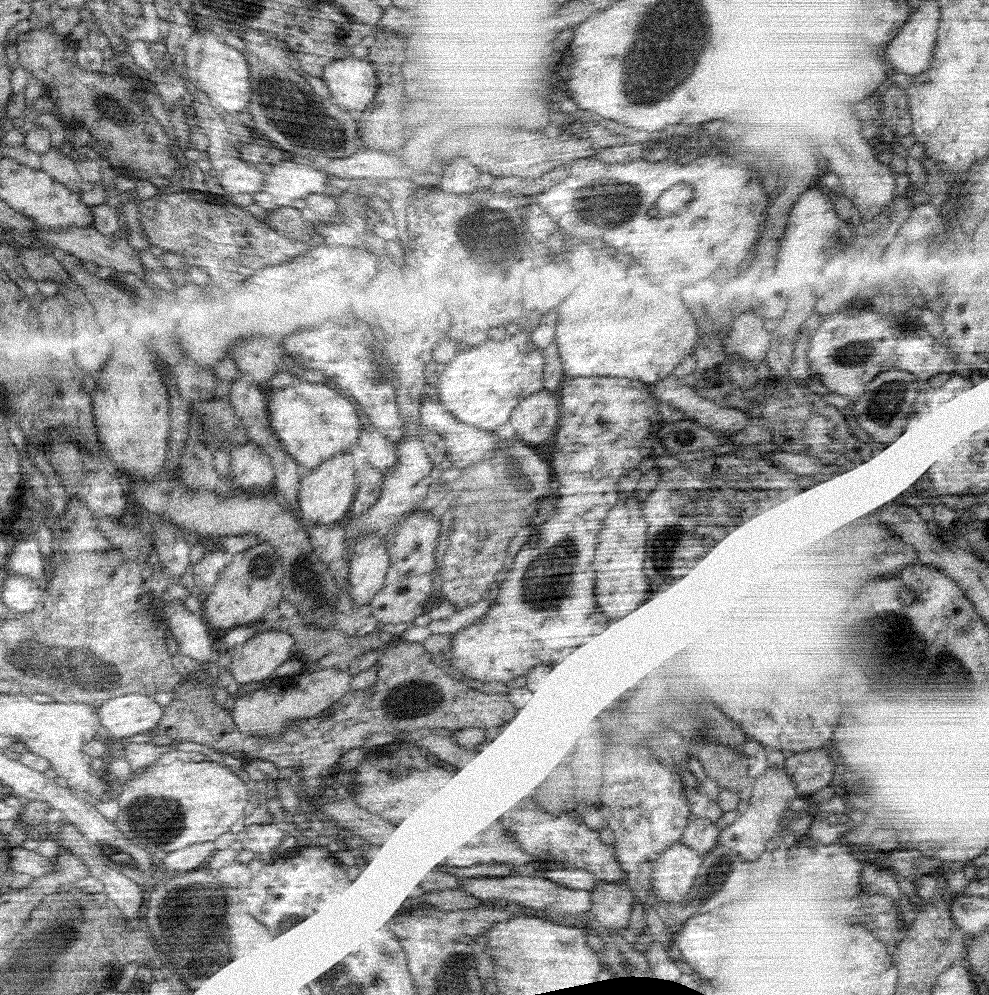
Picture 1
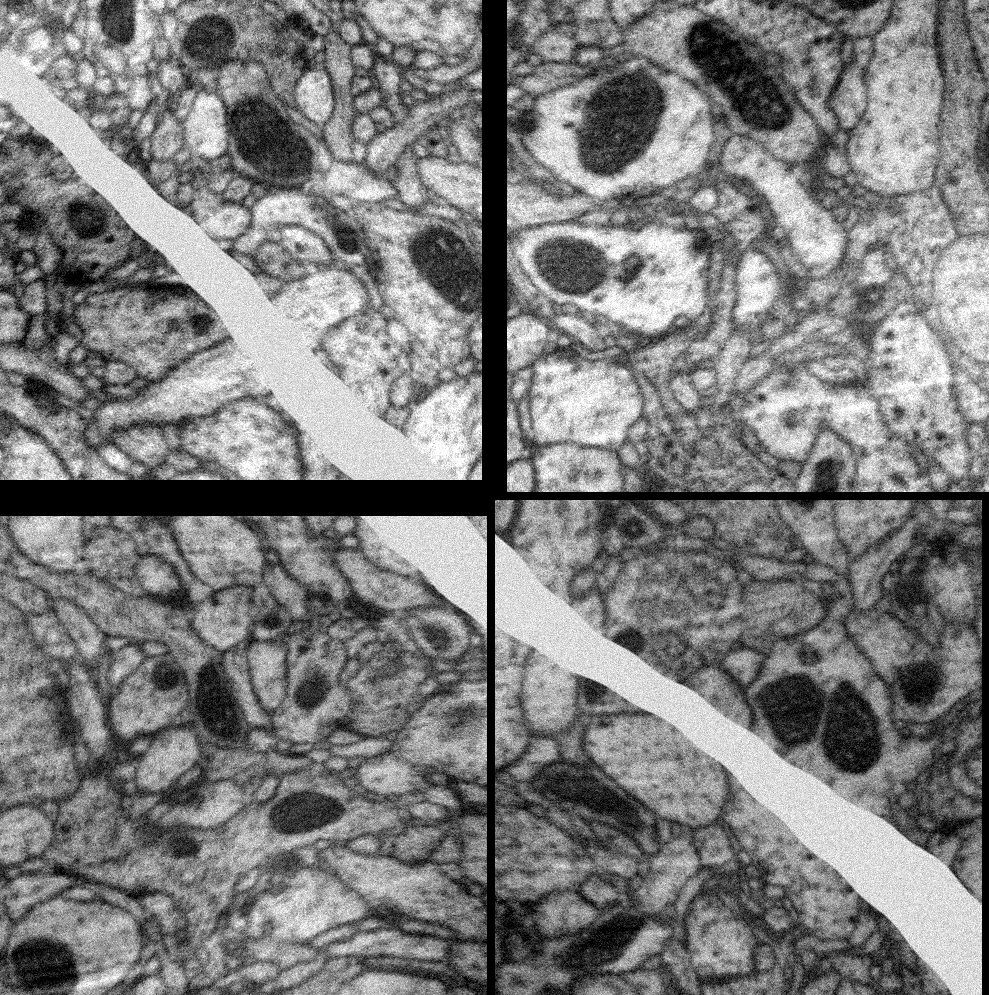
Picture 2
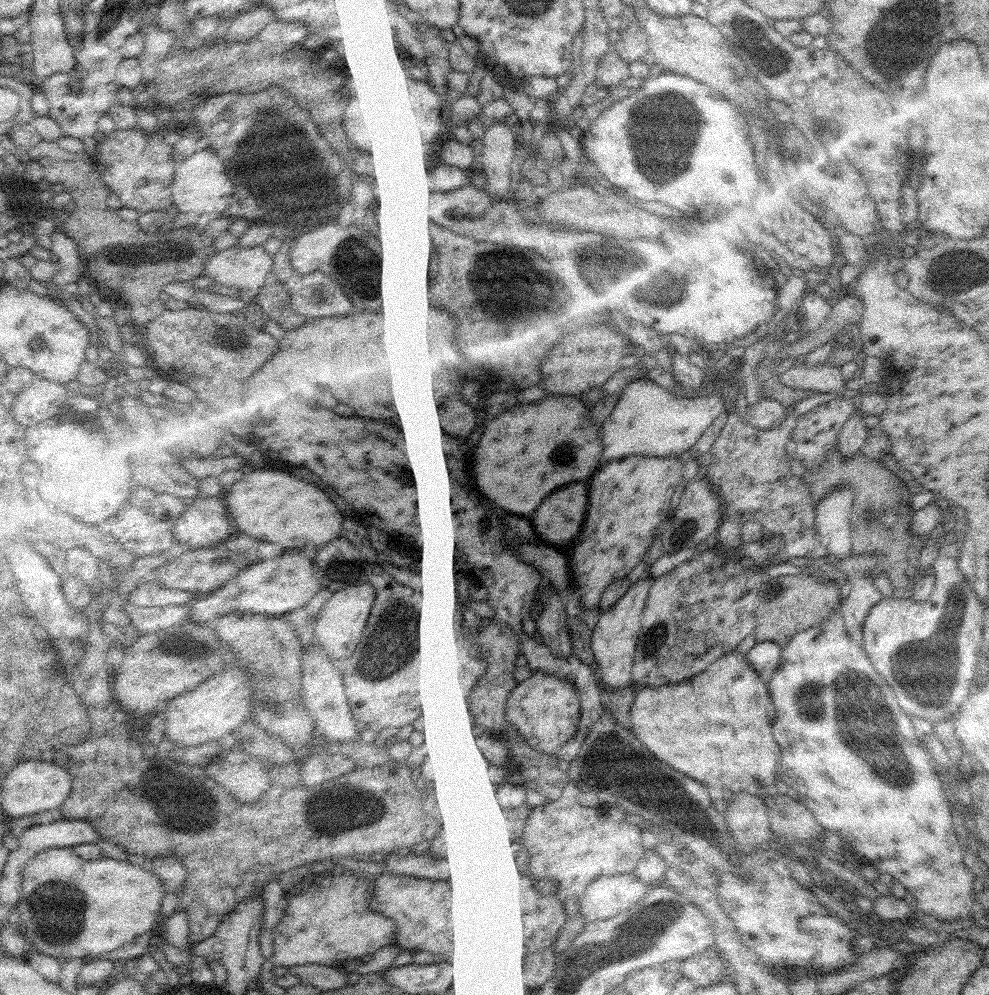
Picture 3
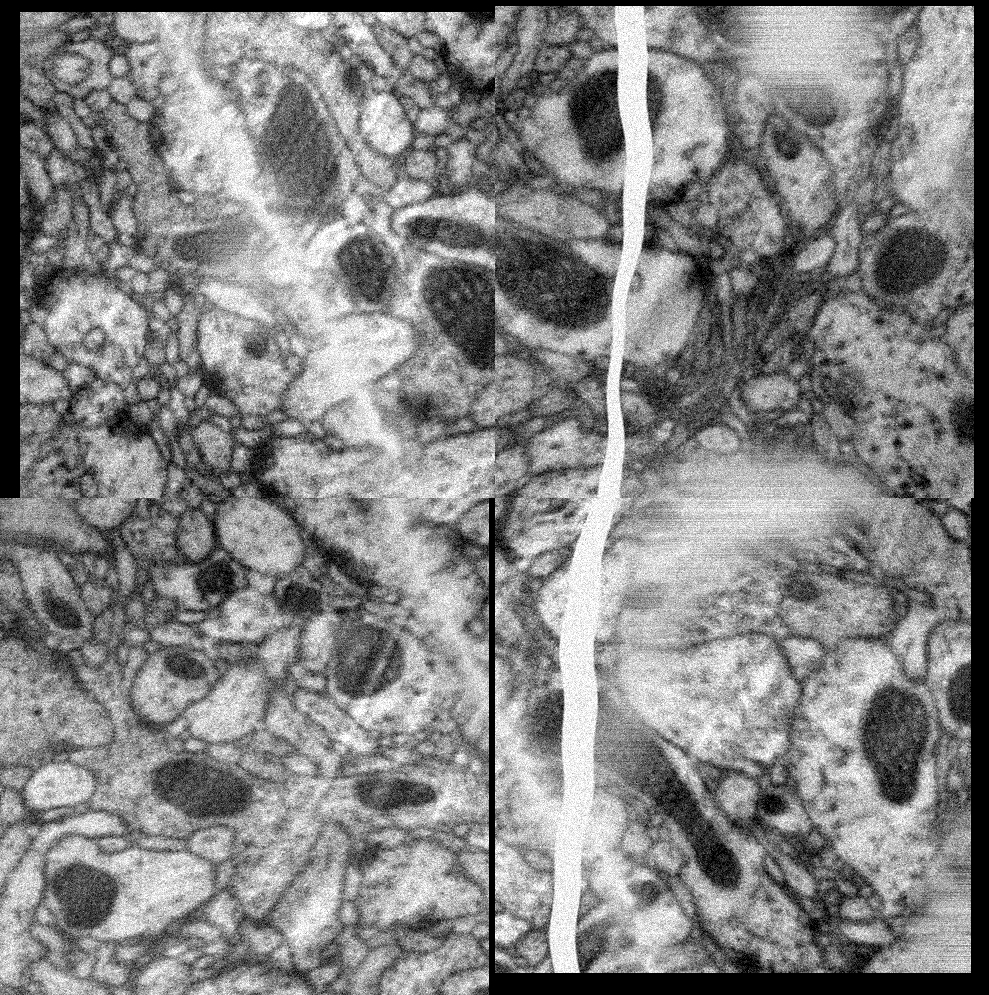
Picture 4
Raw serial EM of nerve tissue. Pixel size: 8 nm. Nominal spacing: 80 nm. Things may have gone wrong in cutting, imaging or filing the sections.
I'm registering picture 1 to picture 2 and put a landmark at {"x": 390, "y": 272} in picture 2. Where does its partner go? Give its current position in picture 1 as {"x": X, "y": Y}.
{"x": 421, "y": 243}

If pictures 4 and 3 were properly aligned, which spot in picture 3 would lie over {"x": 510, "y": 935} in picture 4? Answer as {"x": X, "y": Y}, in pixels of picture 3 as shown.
{"x": 446, "y": 983}

